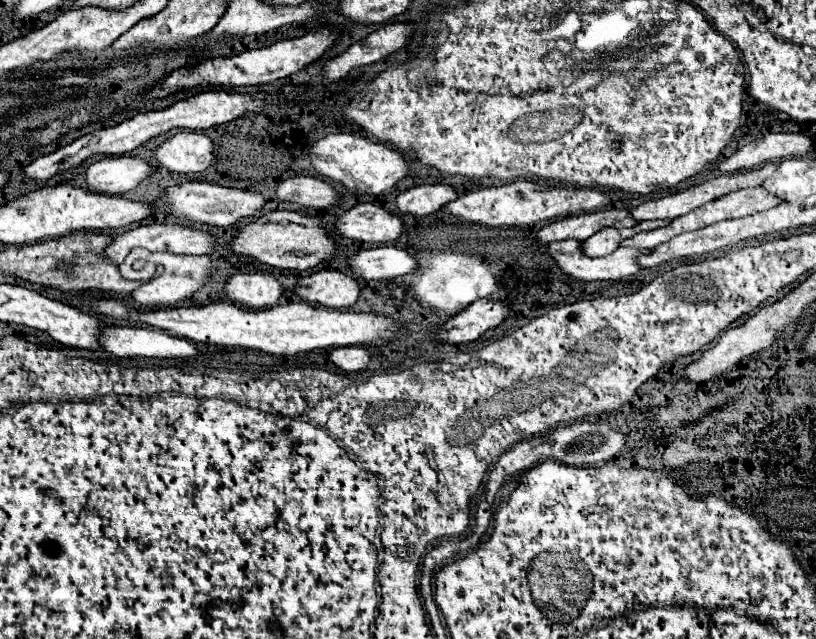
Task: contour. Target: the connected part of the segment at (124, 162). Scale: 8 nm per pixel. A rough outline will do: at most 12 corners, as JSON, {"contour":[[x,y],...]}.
{"contour":[[106,157],[86,169],[86,189],[122,195],[152,173],[136,157]]}

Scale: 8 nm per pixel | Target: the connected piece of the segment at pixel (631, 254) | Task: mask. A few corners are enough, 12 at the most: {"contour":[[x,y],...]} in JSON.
{"contour":[[554,241],[548,255],[578,281],[634,275],[646,249],[618,247],[584,257],[578,241]]}

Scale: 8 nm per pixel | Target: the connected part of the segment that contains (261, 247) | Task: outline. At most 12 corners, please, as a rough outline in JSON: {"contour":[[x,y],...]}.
{"contour":[[270,211],[232,239],[234,255],[304,271],[330,259],[318,219]]}

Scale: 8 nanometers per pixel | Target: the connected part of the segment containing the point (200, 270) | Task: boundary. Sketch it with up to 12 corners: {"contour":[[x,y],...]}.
{"contour":[[164,253],[164,273],[132,291],[138,305],[188,299],[212,271],[206,255]]}

